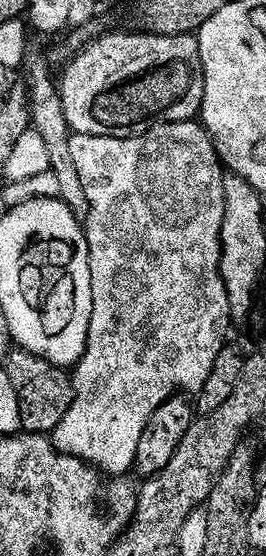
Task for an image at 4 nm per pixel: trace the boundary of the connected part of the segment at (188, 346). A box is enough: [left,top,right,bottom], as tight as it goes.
[51,120,231,477]

